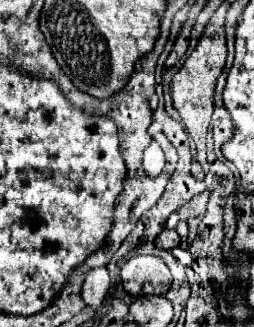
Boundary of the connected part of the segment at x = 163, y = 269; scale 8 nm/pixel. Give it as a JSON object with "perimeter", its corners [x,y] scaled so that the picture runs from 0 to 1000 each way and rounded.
{"perimeter":[[[528,780],[472,829],[480,872],[520,908],[646,902],[669,884],[677,841],[654,804],[614,780]]]}

